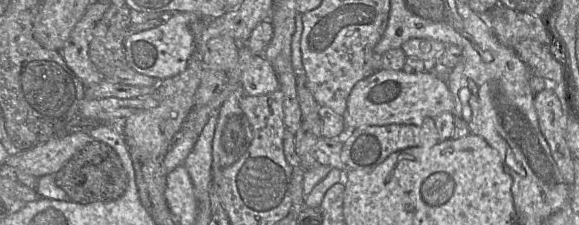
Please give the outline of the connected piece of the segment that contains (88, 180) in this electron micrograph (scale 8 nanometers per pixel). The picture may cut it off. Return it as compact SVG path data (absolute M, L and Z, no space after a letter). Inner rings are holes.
M92 140L78 150L63 167L54 174L55 184L79 204L111 202L119 199L128 186L128 176L120 158L108 144Z

